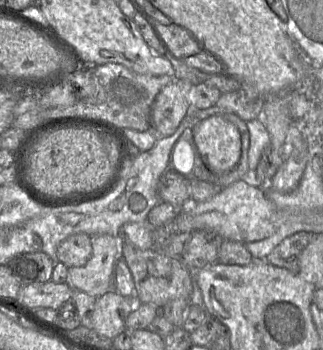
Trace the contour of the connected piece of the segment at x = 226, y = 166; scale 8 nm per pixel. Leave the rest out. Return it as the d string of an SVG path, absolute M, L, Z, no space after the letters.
M212 115L199 121L192 131L202 161L210 171L227 173L236 167L241 155L241 139L232 122Z

